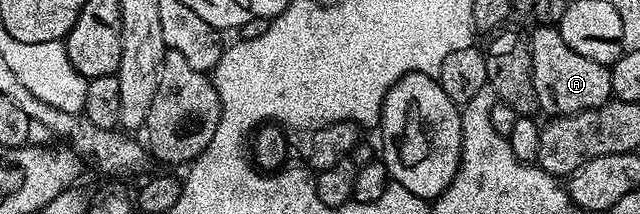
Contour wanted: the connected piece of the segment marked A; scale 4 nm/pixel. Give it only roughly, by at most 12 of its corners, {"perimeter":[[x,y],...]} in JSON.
{"perimeter":[[557,28],[529,34],[538,108],[595,109],[610,69],[576,55]]}

